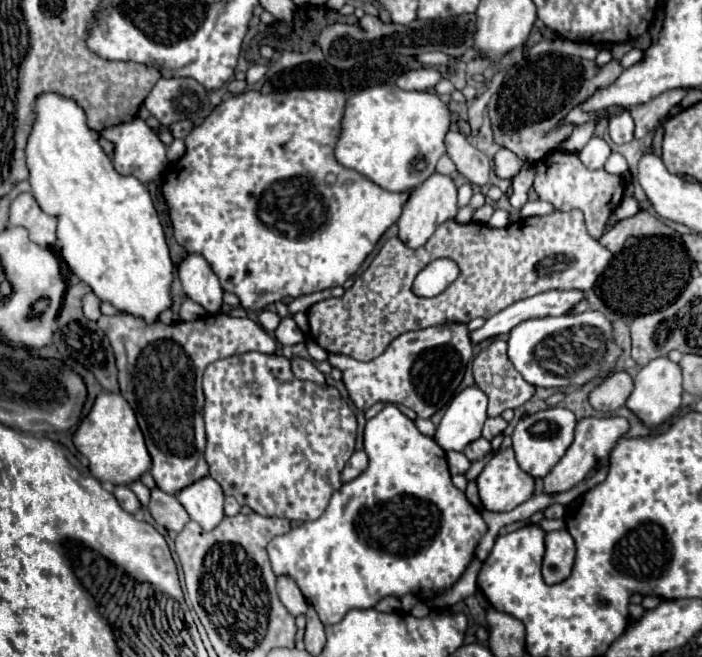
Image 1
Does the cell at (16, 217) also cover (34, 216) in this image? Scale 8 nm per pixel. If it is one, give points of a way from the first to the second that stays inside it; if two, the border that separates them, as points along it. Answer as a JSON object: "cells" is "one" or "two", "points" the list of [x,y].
{"cells":"one","points":[[25,222]]}

